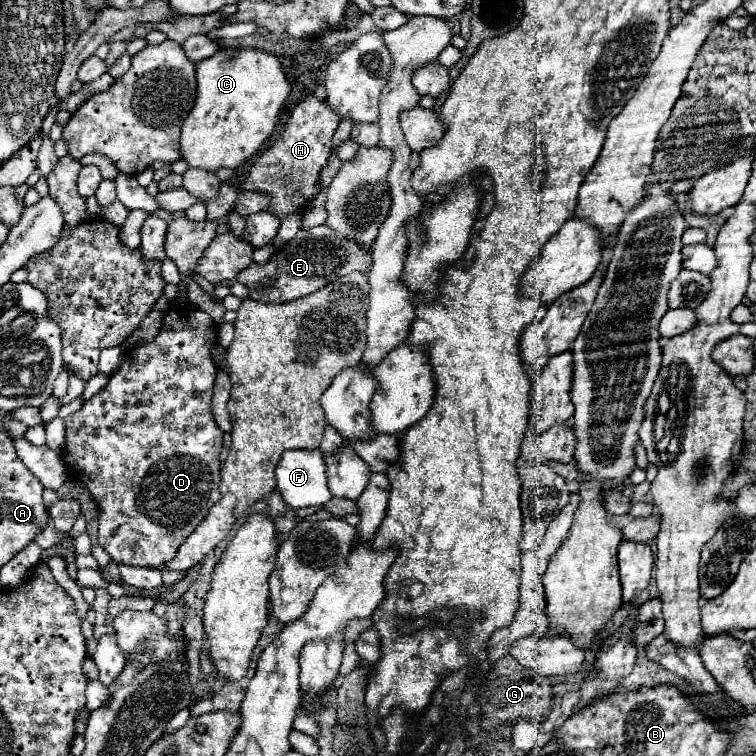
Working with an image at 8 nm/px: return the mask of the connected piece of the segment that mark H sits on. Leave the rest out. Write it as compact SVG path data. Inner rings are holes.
M308 95L306 99L302 99L294 107L294 113L290 115L290 119L286 123L282 137L268 151L260 153L260 157L254 161L244 185L238 185L238 189L266 193L272 201L266 211L280 219L284 219L292 213L304 211L318 193L316 185L318 185L320 173L330 157L332 135L338 127L338 121L340 121L340 117L326 101L322 101L314 95Z

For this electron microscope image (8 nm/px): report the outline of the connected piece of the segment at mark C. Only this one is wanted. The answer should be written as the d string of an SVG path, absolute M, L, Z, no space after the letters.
M254 47L218 49L212 57L196 65L196 75L198 75L198 97L188 119L182 125L180 135L182 157L188 161L190 167L200 167L206 171L216 171L220 167L236 169L246 159L250 159L260 149L260 145L272 135L278 123L280 109L286 97L290 95L288 77L282 69L278 55Z

